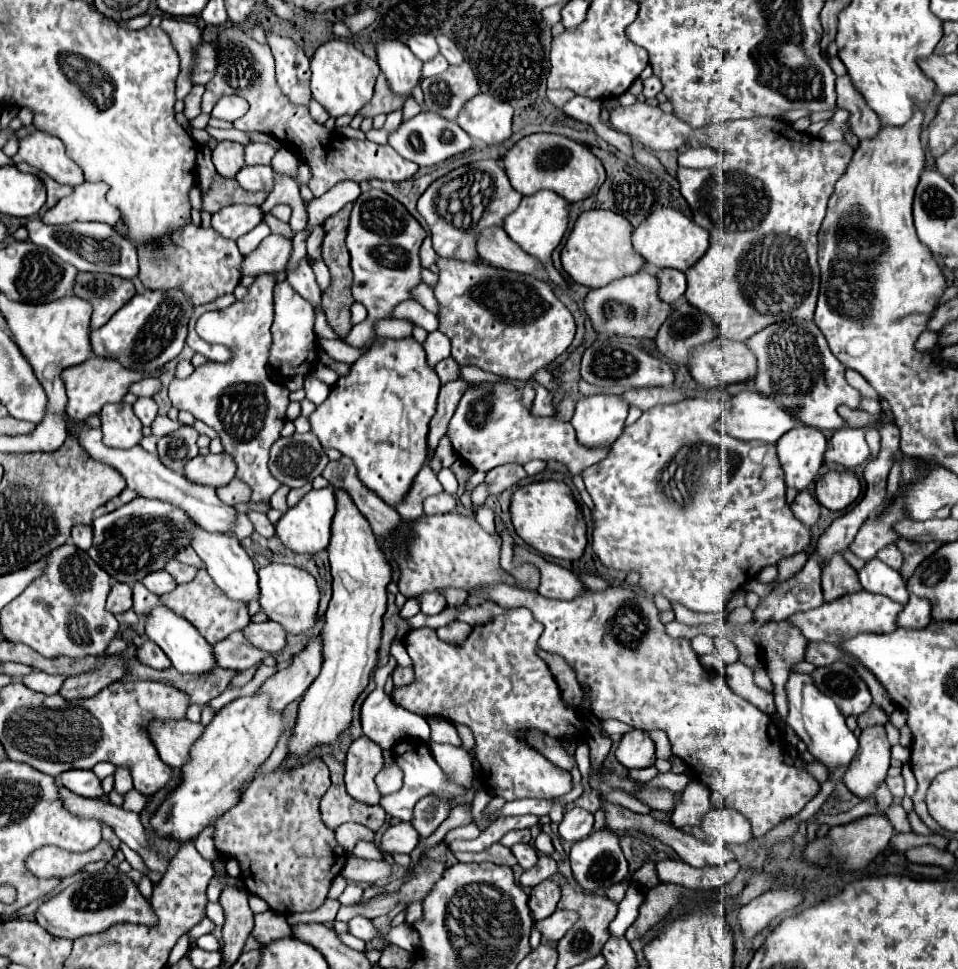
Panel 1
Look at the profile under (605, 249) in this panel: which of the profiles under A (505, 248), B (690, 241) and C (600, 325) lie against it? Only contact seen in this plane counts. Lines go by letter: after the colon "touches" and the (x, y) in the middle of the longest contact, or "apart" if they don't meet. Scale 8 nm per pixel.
A: apart
B: touches (636, 250)
C: touches (618, 278)

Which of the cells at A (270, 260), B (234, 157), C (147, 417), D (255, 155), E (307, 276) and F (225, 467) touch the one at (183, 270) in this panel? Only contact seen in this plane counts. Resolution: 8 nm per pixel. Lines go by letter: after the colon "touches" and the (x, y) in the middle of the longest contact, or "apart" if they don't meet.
A: touches (240, 266)
B: apart
C: apart
D: apart
E: apart
F: apart

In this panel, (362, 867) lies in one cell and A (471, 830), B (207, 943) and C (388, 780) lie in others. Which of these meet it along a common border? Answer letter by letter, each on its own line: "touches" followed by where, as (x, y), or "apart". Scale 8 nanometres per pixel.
A: apart
B: apart
C: apart

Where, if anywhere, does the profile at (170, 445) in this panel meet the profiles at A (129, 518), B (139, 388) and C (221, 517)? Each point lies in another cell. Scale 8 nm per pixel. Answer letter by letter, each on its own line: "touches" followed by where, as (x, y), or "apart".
A: apart
B: apart
C: touches (166, 466)

